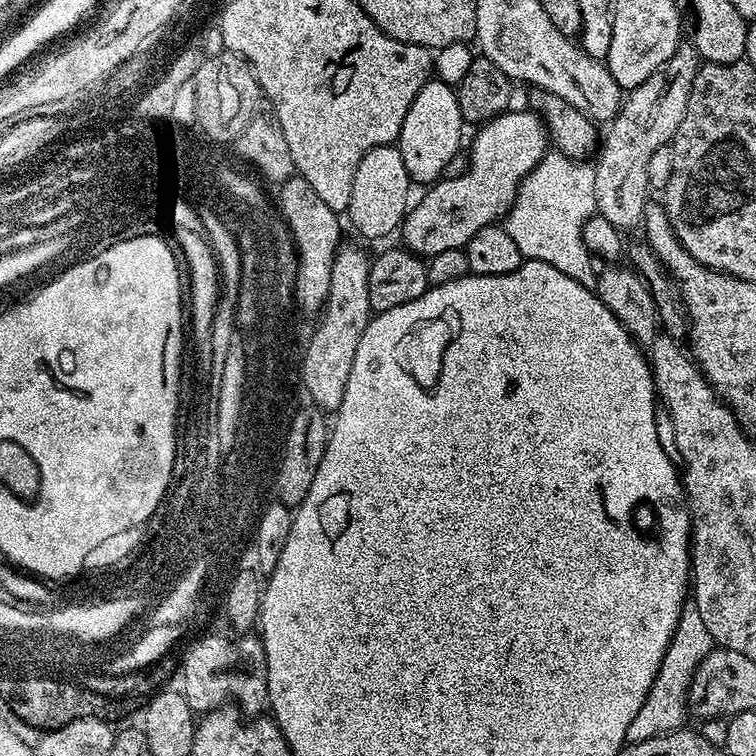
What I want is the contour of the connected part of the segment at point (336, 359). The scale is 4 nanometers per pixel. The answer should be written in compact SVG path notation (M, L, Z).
M342 248L332 264L331 284L318 326L300 362L300 382L305 395L324 412L334 412L345 396L354 354L357 353L360 336L372 317L369 306L369 274L371 261L356 248Z

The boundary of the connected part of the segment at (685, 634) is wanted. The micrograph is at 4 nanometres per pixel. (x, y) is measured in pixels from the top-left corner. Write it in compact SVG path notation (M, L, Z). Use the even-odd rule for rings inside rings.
M686 604L679 616L678 626L672 635L670 646L663 655L662 666L656 675L654 686L650 688L650 694L638 710L637 717L630 722L627 730L627 743L645 741L646 738L660 736L664 732L677 729L688 710L687 696L689 683L692 681L696 668L704 660L706 654L712 652L713 638L700 617L694 604Z

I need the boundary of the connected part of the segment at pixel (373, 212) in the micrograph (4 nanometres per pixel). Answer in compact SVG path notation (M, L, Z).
M383 144L370 150L364 155L362 162L358 162L358 170L354 174L354 190L350 194L347 219L352 219L353 226L372 240L380 240L392 231L395 233L403 224L410 208L408 187L410 181L406 162L402 162L399 147Z

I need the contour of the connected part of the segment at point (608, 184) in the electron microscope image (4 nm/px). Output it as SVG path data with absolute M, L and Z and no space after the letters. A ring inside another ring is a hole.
M682 42L674 50L674 54L670 54L667 62L654 74L650 74L646 82L642 82L642 86L631 89L623 97L620 113L607 125L608 133L603 133L602 145L594 160L596 210L602 218L606 218L606 222L619 228L621 233L628 234L631 228L639 229L643 225L645 206L650 202L650 196L648 196L650 189L646 174L646 166L650 164L650 154L654 154L658 146L671 144L678 126L682 126L682 114L686 114L686 102L690 102L690 90L694 86L694 78L698 74L701 63L695 46L691 42Z

